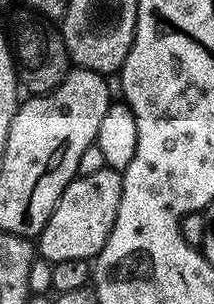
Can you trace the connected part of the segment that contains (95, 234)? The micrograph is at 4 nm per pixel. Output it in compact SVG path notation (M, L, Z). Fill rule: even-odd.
M103 168L95 174L78 175L63 190L47 226L43 226L40 236L36 237L35 248L40 259L55 265L74 258L92 261L103 250L115 218L119 214L119 202L123 194L122 173L116 168Z

